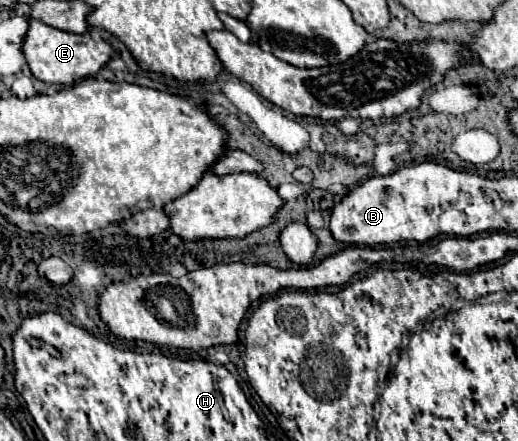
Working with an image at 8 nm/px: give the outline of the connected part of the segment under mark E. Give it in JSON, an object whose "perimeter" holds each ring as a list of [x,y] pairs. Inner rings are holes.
{"perimeter":[[[30,19],[30,27],[24,39],[24,57],[30,65],[30,71],[36,79],[44,83],[56,83],[56,85],[72,85],[84,77],[96,75],[114,55],[118,55],[116,47],[110,41],[96,41],[88,33],[76,35],[68,31],[54,29],[50,25],[44,25],[36,19]]]}

